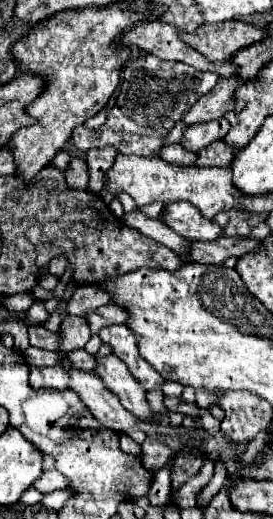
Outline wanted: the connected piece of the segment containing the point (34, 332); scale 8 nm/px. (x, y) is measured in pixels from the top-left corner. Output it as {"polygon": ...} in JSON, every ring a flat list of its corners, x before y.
{"polygon":[[29,325,29,339,33,347,41,347,41,349,49,349,49,351,57,351,59,345,59,335,51,333,47,329,43,329,41,325]]}

